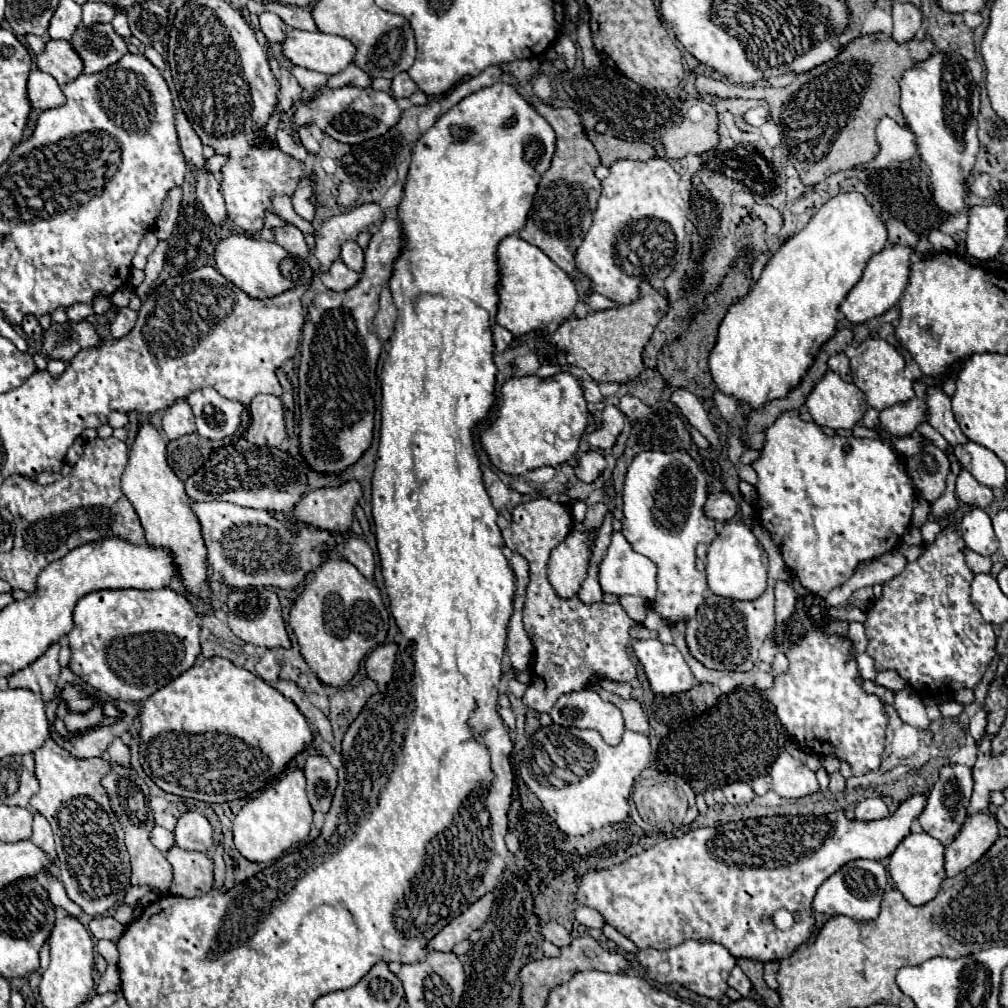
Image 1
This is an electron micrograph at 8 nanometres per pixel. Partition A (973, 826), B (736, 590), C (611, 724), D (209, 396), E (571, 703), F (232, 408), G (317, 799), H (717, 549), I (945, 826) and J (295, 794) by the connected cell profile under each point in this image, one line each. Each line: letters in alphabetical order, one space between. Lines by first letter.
A
B H
C E
D F
G
I
J

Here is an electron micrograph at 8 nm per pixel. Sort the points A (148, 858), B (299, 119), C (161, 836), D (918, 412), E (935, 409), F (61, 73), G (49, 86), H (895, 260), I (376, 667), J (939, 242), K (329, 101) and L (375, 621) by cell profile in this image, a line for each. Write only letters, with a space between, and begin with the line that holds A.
A
B K
C
D
E
F
G
H
I
J
L

